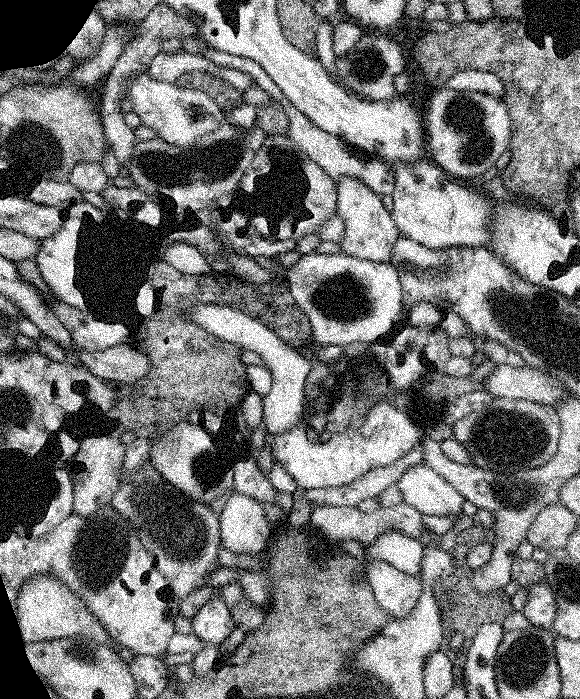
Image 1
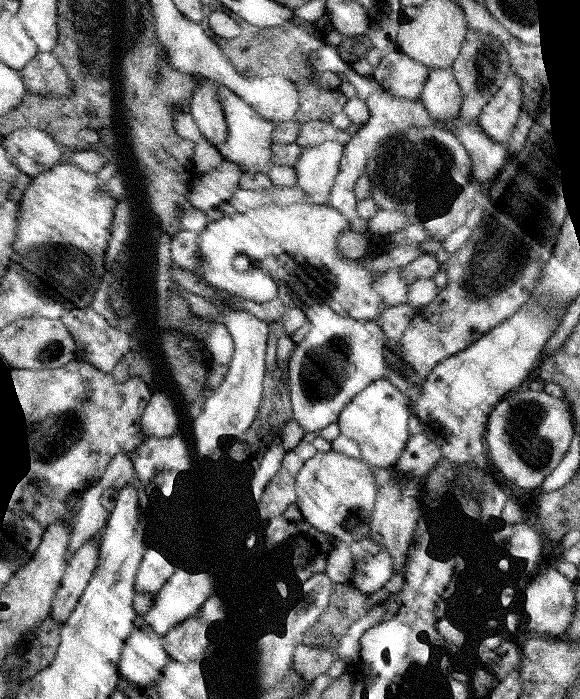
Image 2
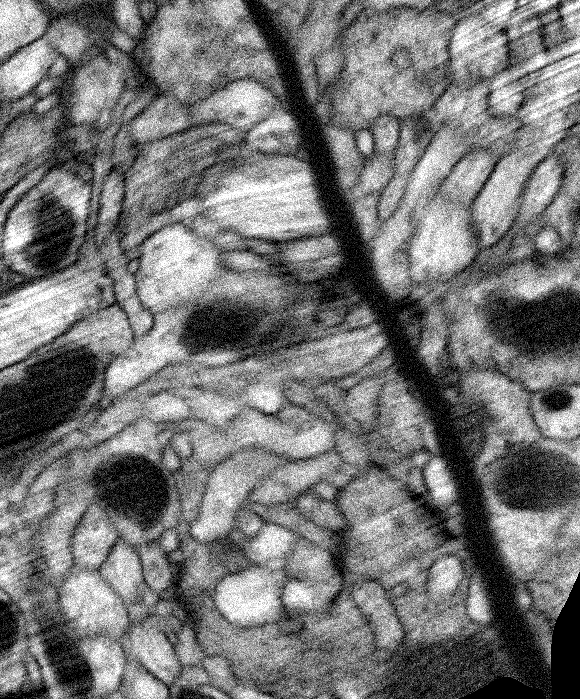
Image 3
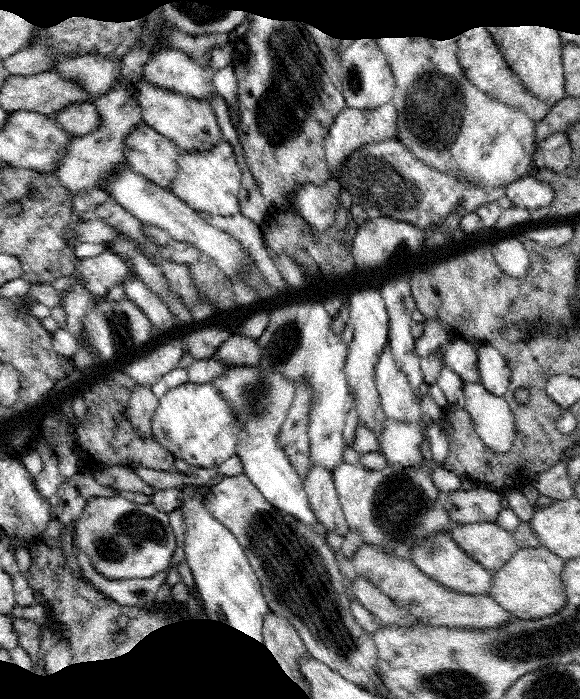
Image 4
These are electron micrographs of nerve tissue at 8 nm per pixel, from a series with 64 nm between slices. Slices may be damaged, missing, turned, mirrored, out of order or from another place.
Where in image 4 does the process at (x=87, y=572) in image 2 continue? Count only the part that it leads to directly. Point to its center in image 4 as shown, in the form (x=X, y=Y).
(x=169, y=69)

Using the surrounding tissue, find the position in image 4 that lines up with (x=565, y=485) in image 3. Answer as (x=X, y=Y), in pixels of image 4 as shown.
(x=440, y=91)

